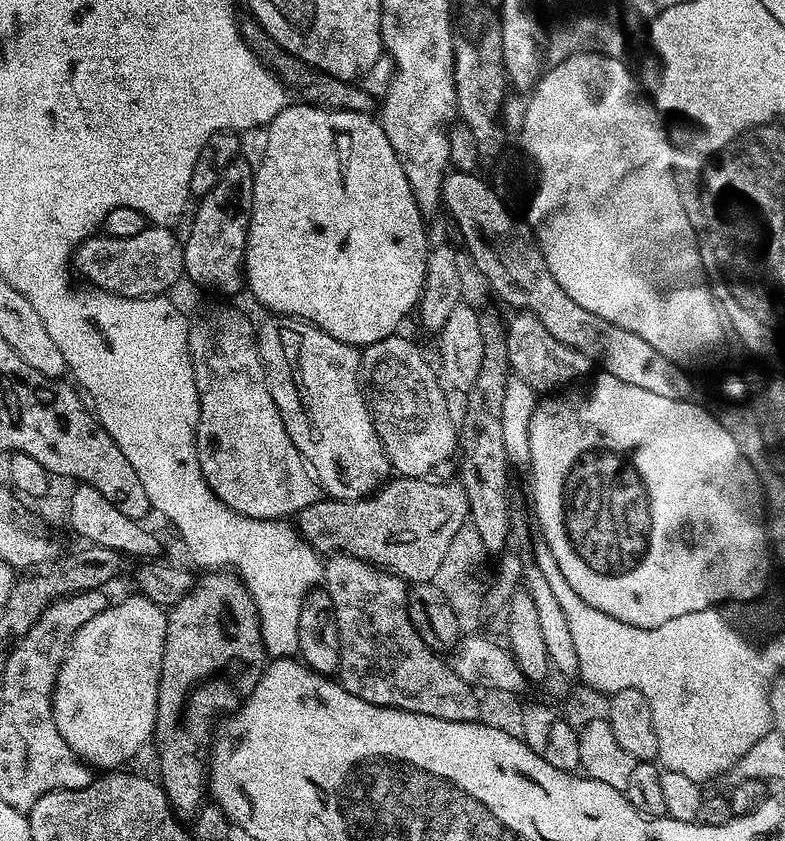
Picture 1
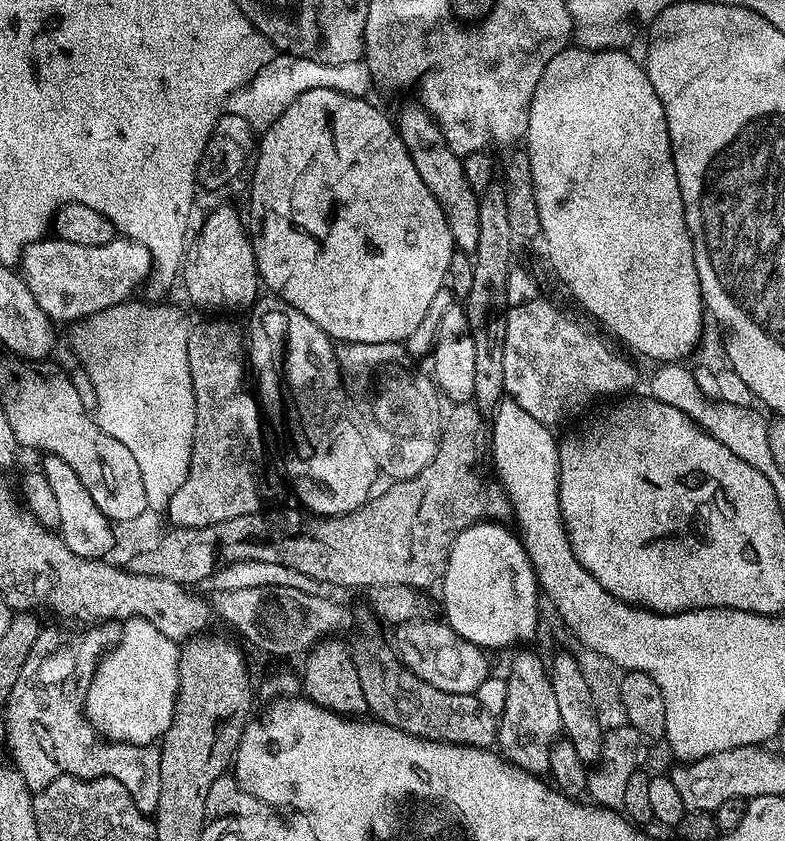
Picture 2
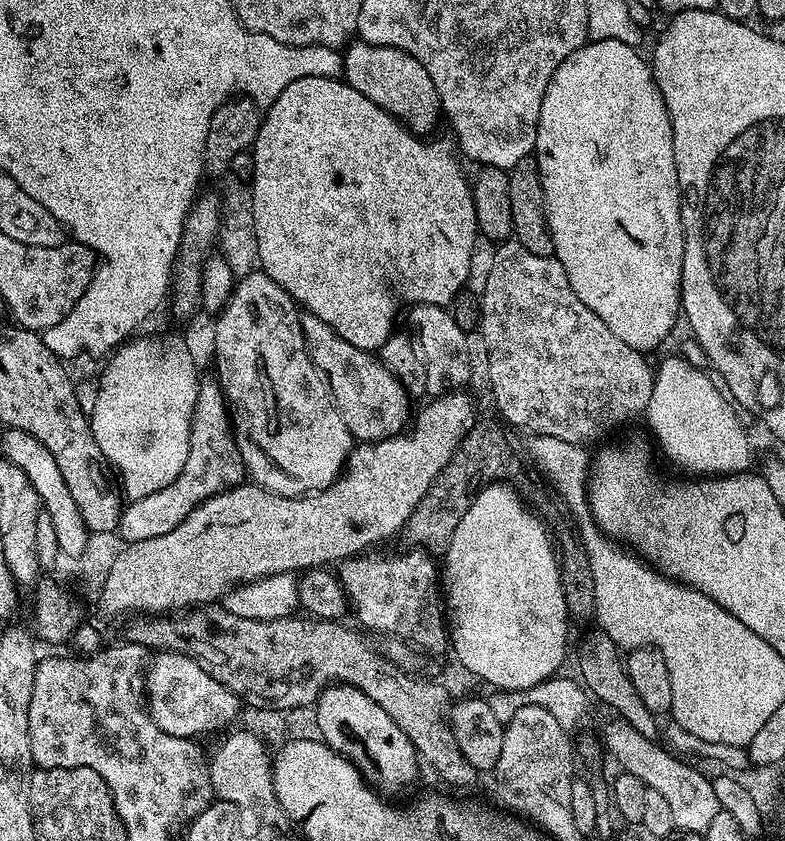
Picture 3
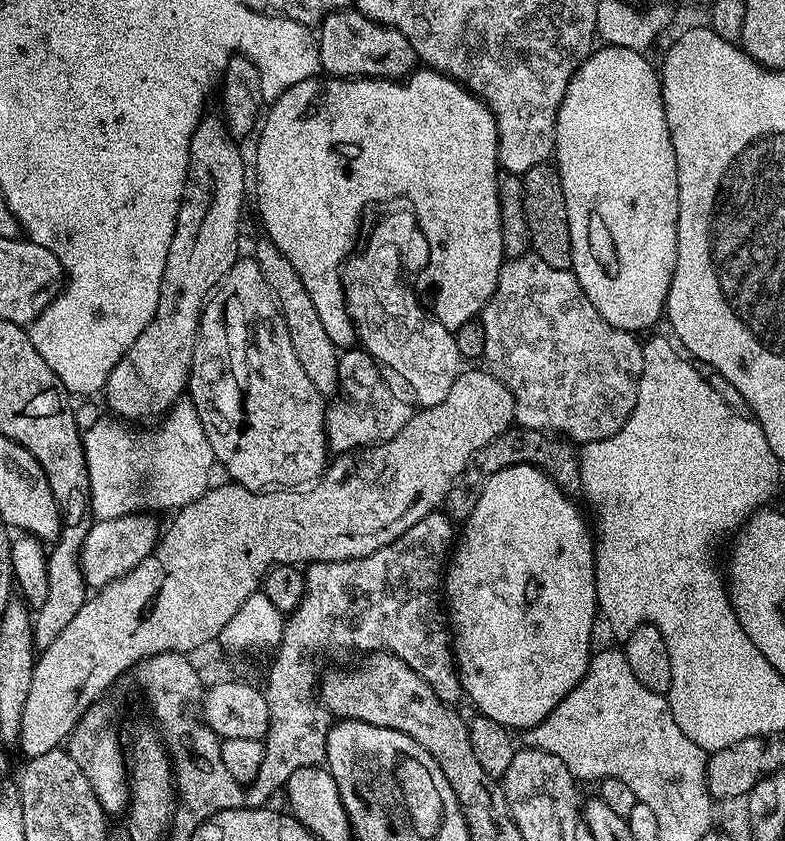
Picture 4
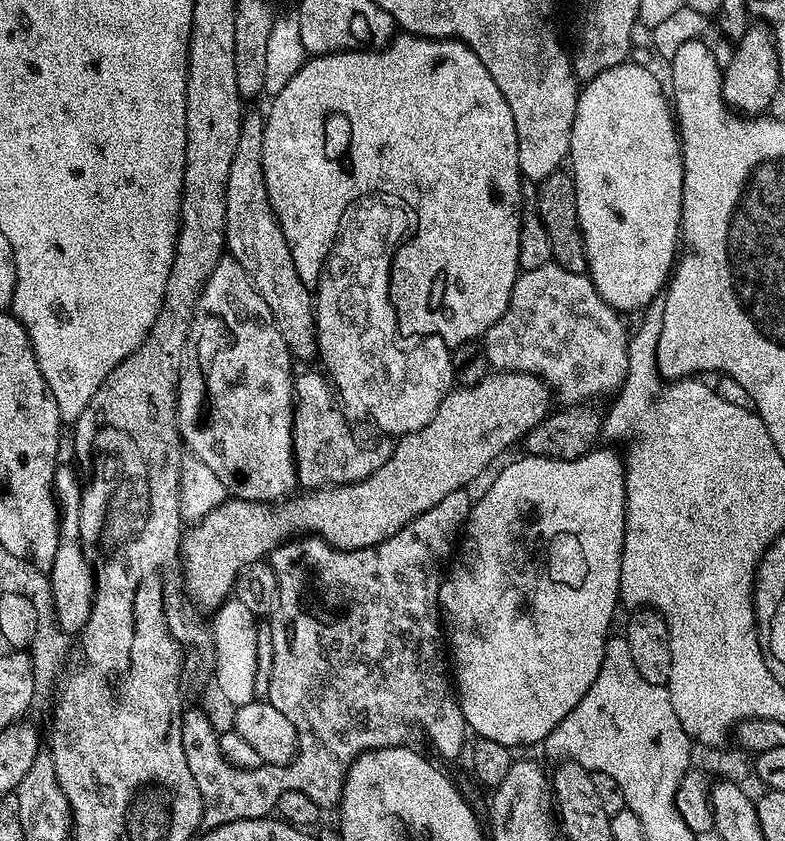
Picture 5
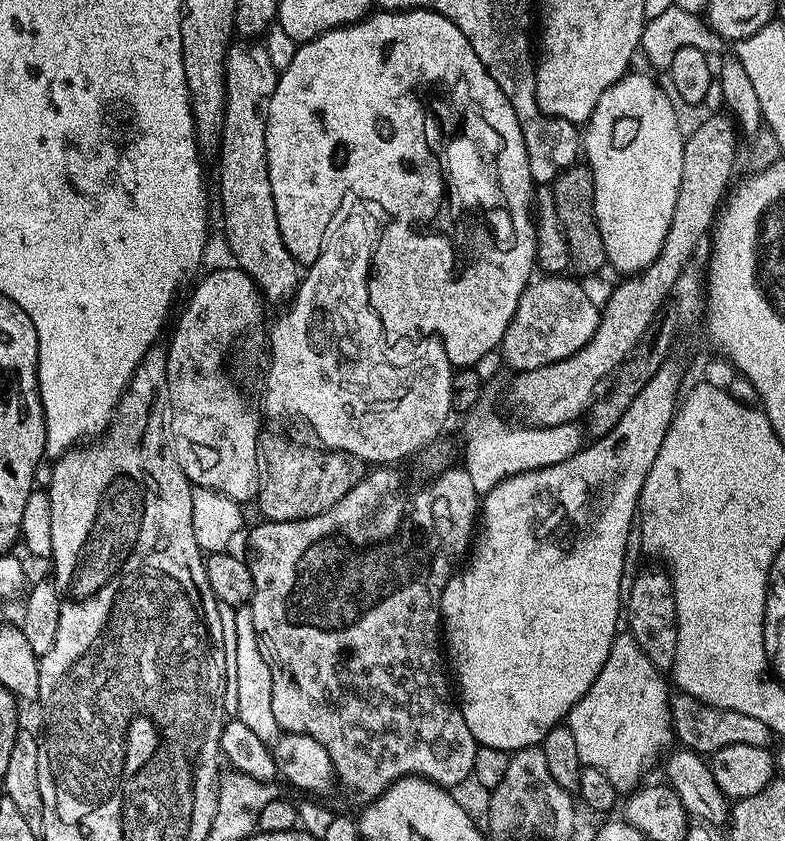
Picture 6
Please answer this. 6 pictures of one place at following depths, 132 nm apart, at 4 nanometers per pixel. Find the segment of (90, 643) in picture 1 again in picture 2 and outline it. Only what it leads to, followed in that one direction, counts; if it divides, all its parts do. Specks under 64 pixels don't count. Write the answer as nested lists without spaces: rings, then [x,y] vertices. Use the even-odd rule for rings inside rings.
[[[146,618],[123,621],[119,642],[100,657],[90,690],[84,695],[84,716],[103,739],[155,745],[170,730],[178,694],[180,649],[177,641],[166,638]]]

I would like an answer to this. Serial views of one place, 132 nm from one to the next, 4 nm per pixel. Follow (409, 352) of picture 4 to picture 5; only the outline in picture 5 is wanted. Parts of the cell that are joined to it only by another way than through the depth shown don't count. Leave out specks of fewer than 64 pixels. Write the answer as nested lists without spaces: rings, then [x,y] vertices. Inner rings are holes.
[[[384,192],[360,196],[353,204],[346,206],[342,214],[336,241],[314,289],[318,360],[324,363],[323,371],[342,405],[345,417],[355,421],[369,416],[384,431],[381,433],[392,438],[405,436],[407,432],[426,426],[454,384],[452,369],[448,367],[448,356],[440,340],[428,340],[428,358],[397,355],[392,344],[393,318],[387,299],[390,297],[388,283],[392,258],[413,228],[413,213],[398,197]]]

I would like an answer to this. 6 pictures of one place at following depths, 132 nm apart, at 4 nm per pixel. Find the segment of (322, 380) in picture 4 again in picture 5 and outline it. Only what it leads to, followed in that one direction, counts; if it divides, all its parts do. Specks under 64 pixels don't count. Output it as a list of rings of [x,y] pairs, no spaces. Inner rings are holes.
[[[251,110],[245,111],[240,122],[238,150],[234,150],[234,162],[230,162],[230,178],[226,182],[226,226],[224,242],[226,252],[246,270],[252,284],[262,294],[262,302],[270,306],[274,322],[278,326],[286,346],[297,361],[317,359],[316,309],[314,292],[298,278],[294,270],[294,258],[290,258],[290,246],[282,234],[282,226],[270,206],[266,194],[266,182],[262,170],[262,138],[265,117]]]

